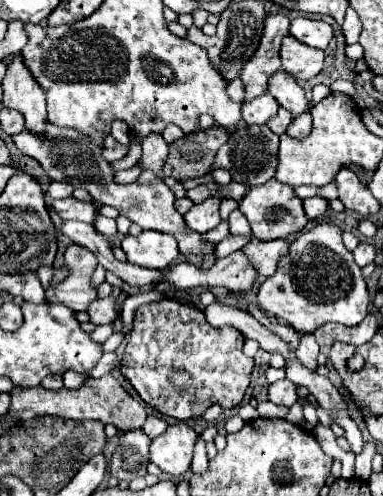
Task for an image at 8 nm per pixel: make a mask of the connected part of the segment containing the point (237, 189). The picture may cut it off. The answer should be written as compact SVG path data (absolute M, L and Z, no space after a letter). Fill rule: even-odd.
M229 183L229 185L221 185L221 191L225 193L227 199L239 201L243 197L243 193L247 191L247 187L243 183Z

